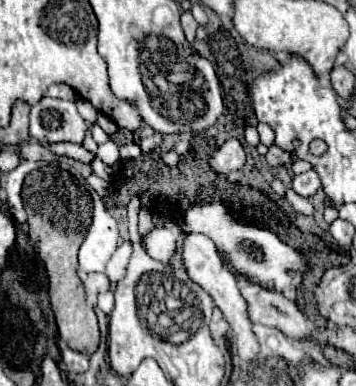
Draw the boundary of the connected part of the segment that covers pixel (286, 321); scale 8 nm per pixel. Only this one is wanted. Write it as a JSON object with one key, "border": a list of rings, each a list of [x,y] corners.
{"border":[[[245,282],[241,286],[241,296],[247,302],[249,320],[279,328],[289,338],[311,338],[315,332],[309,330],[309,322],[303,312],[295,306],[293,300],[283,298],[281,294],[273,294],[259,284]]]}

